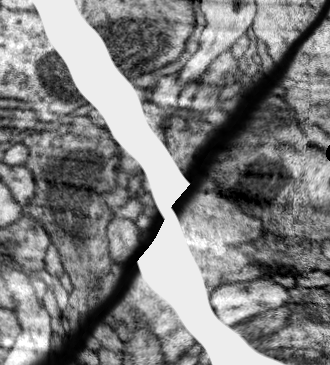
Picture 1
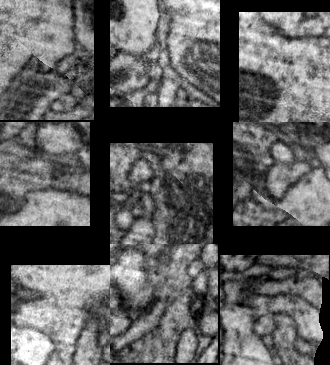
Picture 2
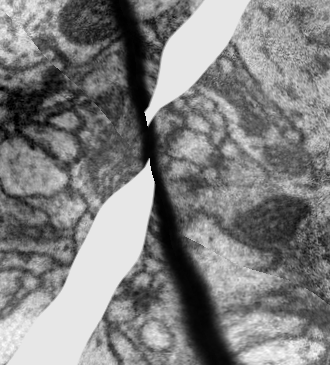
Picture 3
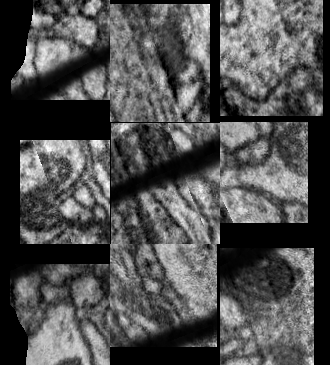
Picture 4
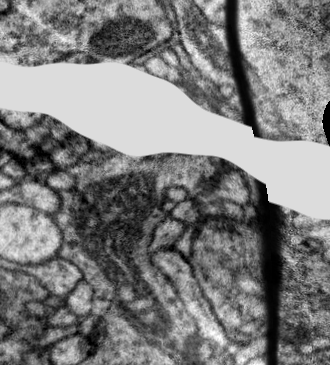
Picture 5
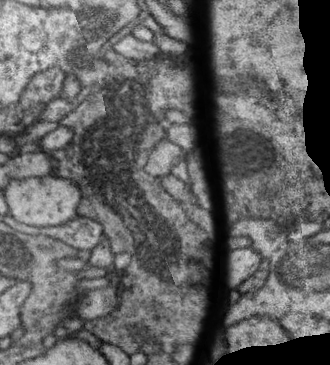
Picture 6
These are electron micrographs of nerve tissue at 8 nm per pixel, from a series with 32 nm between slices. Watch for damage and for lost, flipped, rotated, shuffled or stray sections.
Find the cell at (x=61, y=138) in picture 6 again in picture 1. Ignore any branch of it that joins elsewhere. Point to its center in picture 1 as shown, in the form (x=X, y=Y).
(x=18, y=154)

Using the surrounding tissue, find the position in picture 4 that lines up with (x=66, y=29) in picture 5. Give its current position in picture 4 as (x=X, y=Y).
(x=293, y=35)

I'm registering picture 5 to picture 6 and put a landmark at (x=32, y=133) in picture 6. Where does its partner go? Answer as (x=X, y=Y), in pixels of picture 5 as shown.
(x=43, y=166)

